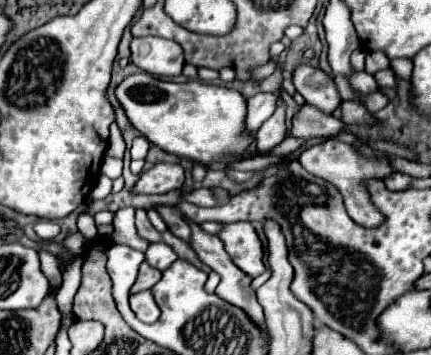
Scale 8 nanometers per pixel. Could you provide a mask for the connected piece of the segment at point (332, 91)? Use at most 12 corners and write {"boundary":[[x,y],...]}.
{"boundary":[[311,65],[295,69],[293,85],[333,115],[341,103],[333,77]]}

